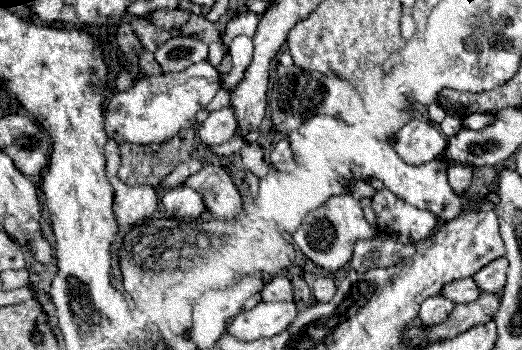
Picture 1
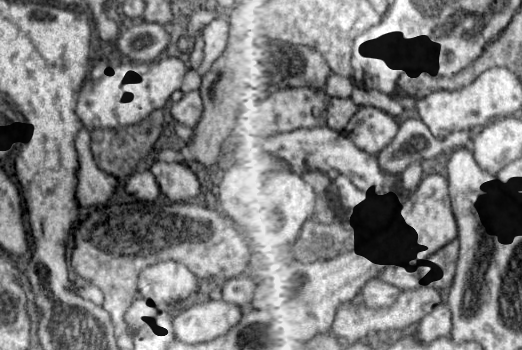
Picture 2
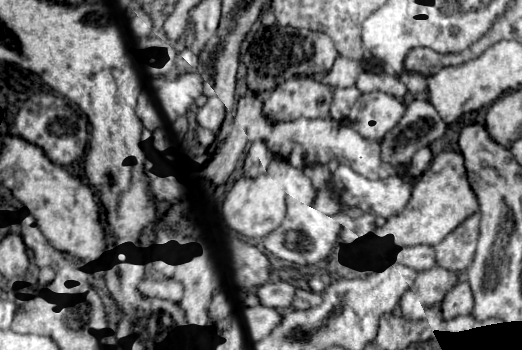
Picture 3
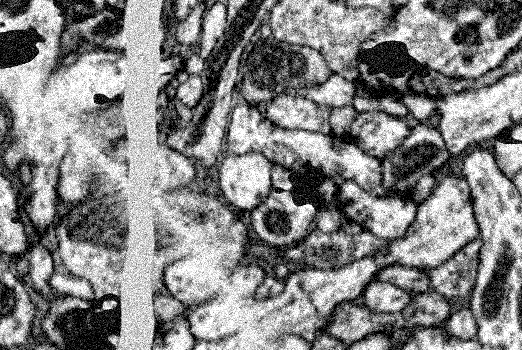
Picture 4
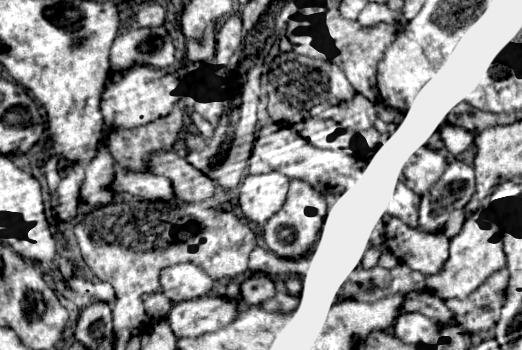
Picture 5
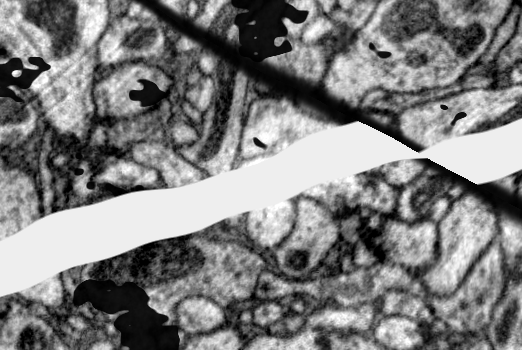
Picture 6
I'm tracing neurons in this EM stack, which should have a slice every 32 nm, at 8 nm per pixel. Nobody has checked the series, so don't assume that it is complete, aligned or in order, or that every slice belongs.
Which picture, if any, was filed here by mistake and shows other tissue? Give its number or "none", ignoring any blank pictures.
none

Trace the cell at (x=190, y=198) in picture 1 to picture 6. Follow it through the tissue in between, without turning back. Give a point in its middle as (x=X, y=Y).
(x=115, y=172)

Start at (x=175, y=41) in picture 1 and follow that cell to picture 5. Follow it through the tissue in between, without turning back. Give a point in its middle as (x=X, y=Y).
(x=152, y=47)

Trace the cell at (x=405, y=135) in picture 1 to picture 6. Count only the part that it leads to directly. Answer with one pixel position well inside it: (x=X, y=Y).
(x=404, y=165)

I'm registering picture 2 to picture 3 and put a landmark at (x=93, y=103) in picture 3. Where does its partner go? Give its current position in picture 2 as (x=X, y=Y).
(x=30, y=99)

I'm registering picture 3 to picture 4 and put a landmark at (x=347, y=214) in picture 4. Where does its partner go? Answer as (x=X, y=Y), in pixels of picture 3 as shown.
(x=343, y=199)

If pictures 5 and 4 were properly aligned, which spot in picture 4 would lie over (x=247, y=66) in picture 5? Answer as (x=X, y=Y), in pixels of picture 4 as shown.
(x=228, y=51)

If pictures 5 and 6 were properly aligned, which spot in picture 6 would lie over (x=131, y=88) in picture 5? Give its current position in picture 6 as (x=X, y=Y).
(x=122, y=81)

